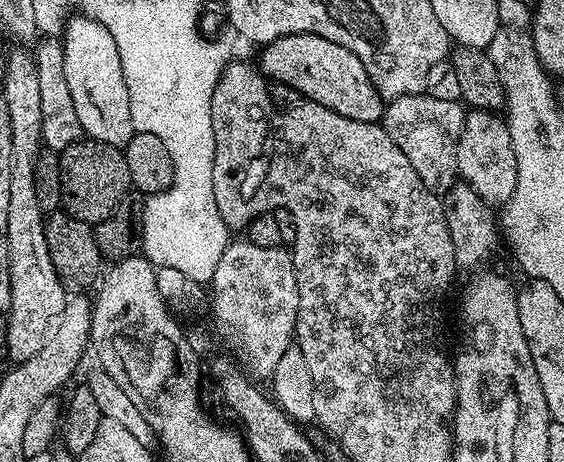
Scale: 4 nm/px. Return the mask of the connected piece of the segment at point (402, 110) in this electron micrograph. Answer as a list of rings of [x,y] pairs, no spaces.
[[[403,95],[391,100],[385,106],[382,126],[402,149],[402,153],[414,165],[414,173],[422,177],[422,185],[437,193],[449,191],[457,182],[456,150],[458,141],[464,132],[466,107],[460,101],[438,101],[438,97],[429,95]]]

